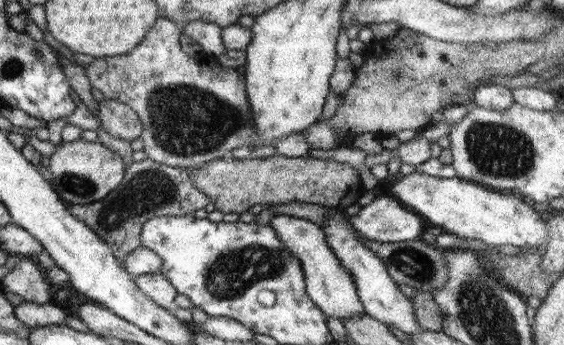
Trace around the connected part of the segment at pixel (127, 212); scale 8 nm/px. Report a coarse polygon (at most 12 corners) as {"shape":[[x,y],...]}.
{"shape":[[132,162],[107,197],[68,205],[114,257],[140,246],[152,217],[186,217],[209,200],[189,172]]}

